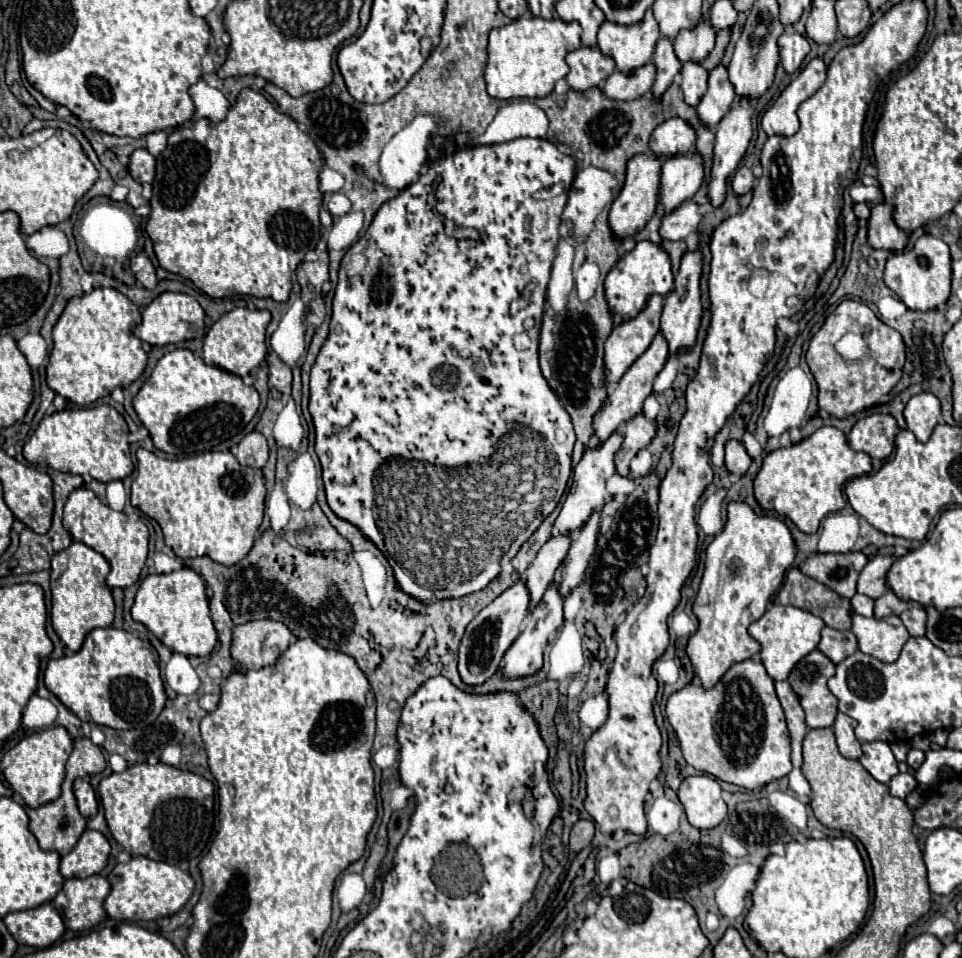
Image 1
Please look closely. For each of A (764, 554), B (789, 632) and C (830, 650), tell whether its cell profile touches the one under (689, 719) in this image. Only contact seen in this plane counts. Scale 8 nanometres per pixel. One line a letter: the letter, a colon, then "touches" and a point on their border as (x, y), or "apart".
A: touches (722, 675)
B: touches (766, 670)
C: apart

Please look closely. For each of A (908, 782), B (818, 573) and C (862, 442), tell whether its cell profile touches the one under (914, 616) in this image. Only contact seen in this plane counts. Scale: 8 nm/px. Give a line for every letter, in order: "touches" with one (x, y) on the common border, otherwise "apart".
A: apart
B: apart
C: apart

